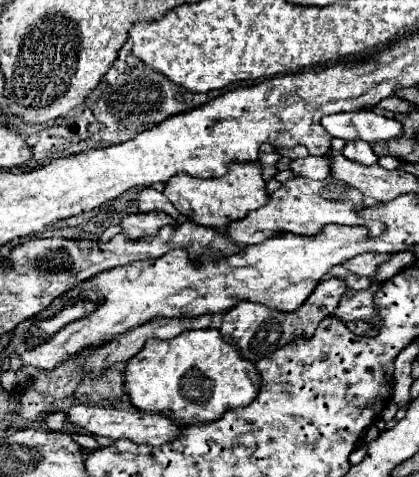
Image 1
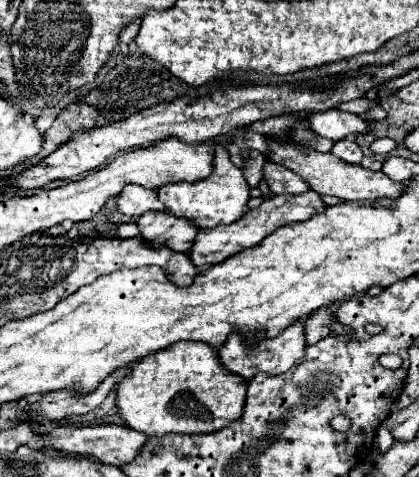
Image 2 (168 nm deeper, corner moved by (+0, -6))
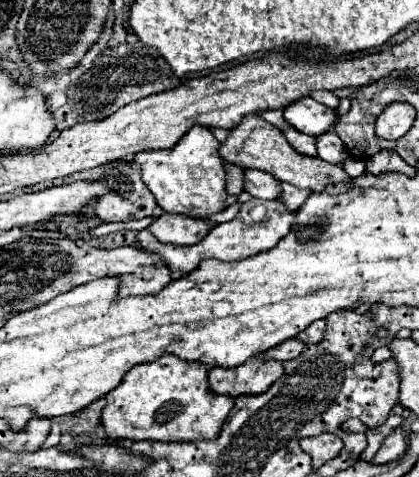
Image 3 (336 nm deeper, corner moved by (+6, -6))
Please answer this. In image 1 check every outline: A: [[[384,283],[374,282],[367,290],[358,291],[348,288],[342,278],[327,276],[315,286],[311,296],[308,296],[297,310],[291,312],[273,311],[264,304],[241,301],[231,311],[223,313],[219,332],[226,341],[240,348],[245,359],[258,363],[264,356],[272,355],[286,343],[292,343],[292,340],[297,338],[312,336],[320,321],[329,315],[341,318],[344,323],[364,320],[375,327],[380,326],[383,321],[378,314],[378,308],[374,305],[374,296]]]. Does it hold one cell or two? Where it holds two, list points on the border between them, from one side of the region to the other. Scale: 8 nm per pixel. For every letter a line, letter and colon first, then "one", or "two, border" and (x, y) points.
A: two, border (348, 288), (339, 299), (331, 315)

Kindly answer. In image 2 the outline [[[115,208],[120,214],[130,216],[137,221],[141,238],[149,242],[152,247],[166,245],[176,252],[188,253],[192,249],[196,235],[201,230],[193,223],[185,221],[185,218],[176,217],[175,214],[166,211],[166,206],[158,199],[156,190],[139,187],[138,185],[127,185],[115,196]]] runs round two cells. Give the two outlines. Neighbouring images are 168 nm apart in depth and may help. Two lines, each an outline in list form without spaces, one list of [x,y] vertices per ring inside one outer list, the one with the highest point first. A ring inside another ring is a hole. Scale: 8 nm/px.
[[[127,185],[118,196],[115,196],[115,201],[115,208],[118,212],[130,216],[134,220],[150,211],[166,211],[166,206],[158,199],[156,190],[138,185]]]
[[[150,211],[136,219],[141,238],[152,247],[166,245],[176,252],[188,253],[201,230],[185,218],[167,211]]]

